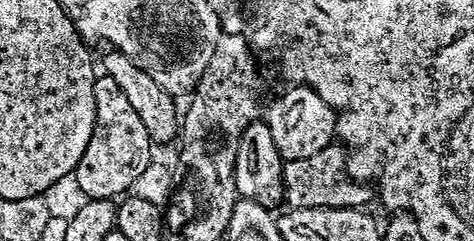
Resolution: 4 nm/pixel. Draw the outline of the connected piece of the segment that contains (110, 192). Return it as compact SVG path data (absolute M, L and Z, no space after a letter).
M101 73L94 84L94 116L94 132L90 144L86 144L86 152L82 152L82 160L78 160L75 173L79 187L88 199L116 200L131 191L134 180L138 180L154 161L154 143L122 88L118 88L116 81L105 73Z

